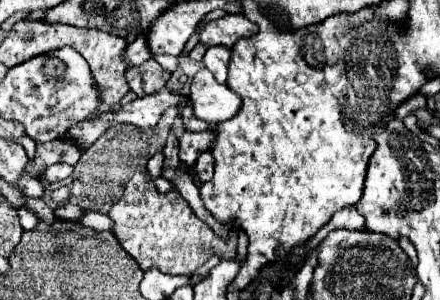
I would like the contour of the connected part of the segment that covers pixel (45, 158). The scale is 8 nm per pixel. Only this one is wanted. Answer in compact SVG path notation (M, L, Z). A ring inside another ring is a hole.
M60 139L50 143L36 143L36 159L28 163L28 171L32 177L38 177L46 167L54 163L76 165L80 159L80 151L72 143L64 143Z

